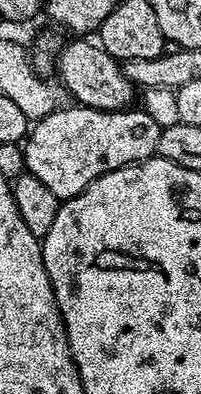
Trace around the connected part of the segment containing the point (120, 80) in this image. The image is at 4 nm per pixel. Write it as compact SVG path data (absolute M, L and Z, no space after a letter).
M73 39L70 45L62 44L57 54L55 62L55 73L60 84L65 86L68 96L72 98L76 104L86 105L88 109L128 109L134 104L133 92L135 86L132 81L127 79L124 68L119 64L116 57L106 53L104 49L93 45L89 39Z

